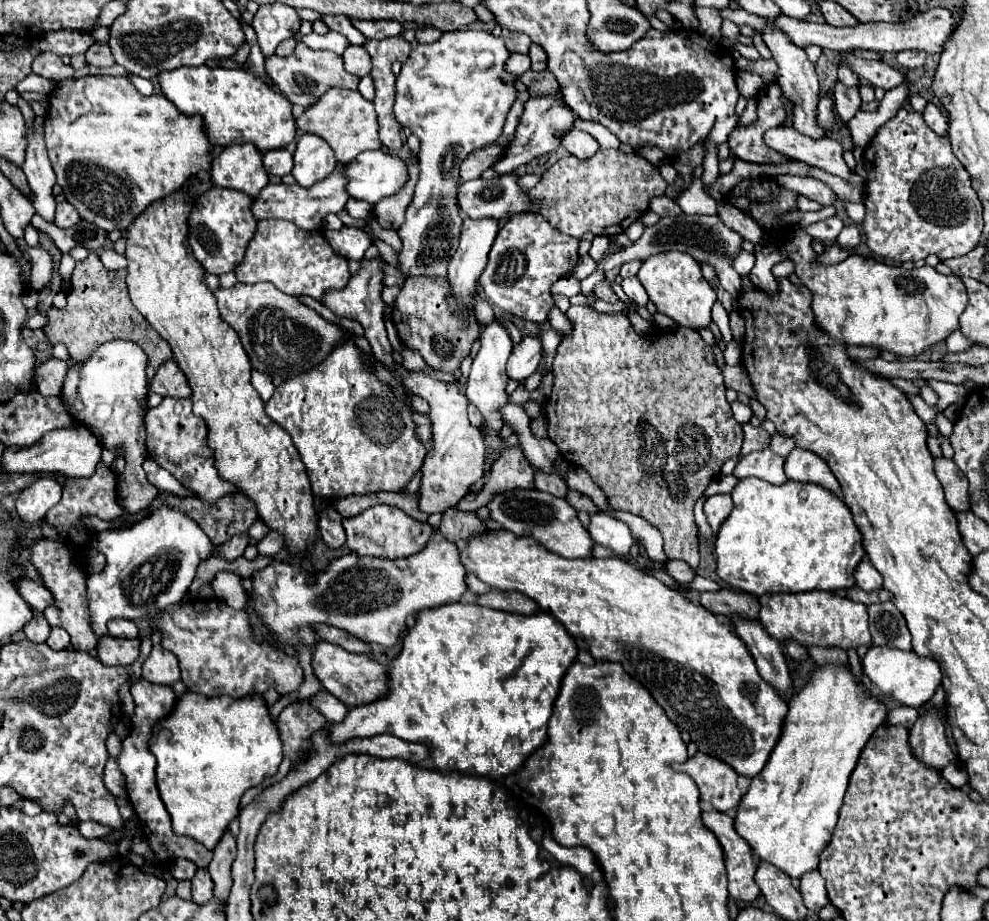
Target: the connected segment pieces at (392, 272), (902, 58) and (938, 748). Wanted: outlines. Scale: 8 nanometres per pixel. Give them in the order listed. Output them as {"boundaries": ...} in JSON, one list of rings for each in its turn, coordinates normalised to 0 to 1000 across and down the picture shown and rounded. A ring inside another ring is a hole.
{"boundaries":[[[[390,288],[388,290],[388,309],[402,309],[402,312],[406,312],[408,309],[408,305],[411,305],[413,301],[400,290],[400,288]]],[[[912,55],[908,58],[908,68],[916,75],[926,75],[936,68],[936,58],[932,55]]],[[[944,772],[928,779],[924,789],[920,792],[918,805],[924,822],[936,828],[936,833],[952,837],[954,833],[967,827],[967,820],[957,807],[954,785]]]]}

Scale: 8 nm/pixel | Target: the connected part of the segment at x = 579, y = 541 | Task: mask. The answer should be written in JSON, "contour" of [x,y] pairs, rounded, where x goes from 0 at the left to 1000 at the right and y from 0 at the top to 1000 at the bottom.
{"contour":[[[514,531],[502,535],[493,546],[491,553],[495,555],[495,564],[502,566],[508,574],[518,577],[522,581],[536,581],[544,590],[548,590],[558,600],[564,600],[574,607],[597,605],[599,585],[597,579],[586,570],[582,555],[574,548],[572,542],[548,535],[544,531]]]}

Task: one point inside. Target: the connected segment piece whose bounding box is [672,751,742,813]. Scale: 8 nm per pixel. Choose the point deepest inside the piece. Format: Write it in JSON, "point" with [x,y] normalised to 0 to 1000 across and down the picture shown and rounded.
{"point":[725,850]}

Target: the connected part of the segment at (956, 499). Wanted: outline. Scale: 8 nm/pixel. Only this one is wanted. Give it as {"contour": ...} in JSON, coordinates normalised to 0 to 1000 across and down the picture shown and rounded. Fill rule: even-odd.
{"contour":[[[954,494],[944,496],[944,511],[952,524],[957,546],[965,555],[981,553],[981,548],[979,548],[979,522],[977,522],[975,514],[963,503],[963,498],[959,498]]]}

